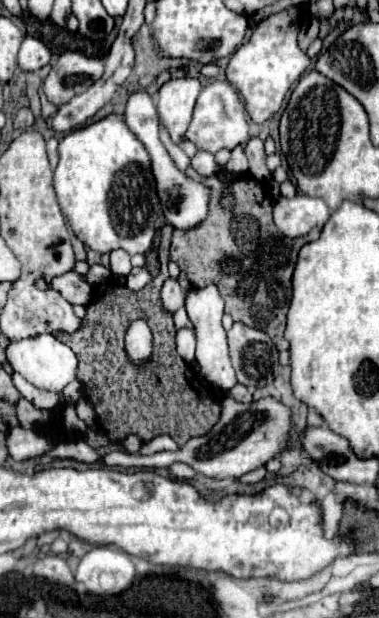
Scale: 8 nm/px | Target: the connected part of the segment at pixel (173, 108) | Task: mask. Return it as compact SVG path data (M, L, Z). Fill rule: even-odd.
M184 77L184 79L170 79L166 85L160 87L158 91L158 117L160 123L168 129L172 141L184 149L190 157L196 155L196 145L194 143L184 143L186 129L192 119L192 109L196 103L196 97L200 93L202 85L196 77Z

